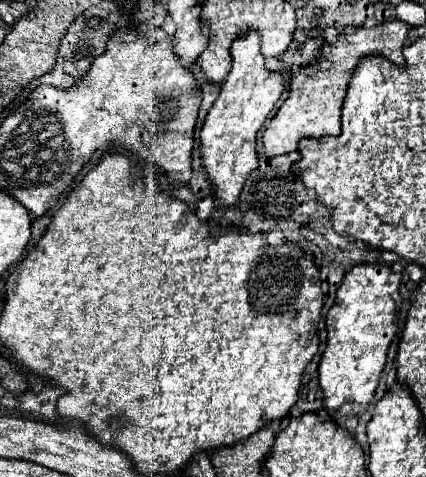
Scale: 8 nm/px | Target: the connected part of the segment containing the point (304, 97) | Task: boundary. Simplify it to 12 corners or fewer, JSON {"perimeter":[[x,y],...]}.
{"perimeter":[[355,27],[291,77],[263,131],[269,157],[341,131],[357,63],[379,53],[403,67],[409,27]]}

